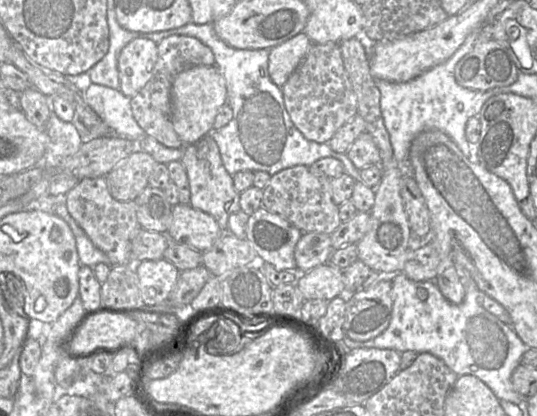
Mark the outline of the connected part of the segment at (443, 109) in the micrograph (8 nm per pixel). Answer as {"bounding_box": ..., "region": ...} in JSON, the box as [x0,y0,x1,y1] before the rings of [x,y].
{"bounding_box":[375,30,501,177],"region":[[[479,30],[470,33],[457,51],[443,64],[440,64],[420,76],[403,83],[394,83],[385,80],[375,80],[376,86],[380,90],[380,109],[384,125],[389,133],[390,143],[393,148],[394,157],[400,163],[401,177],[403,171],[412,173],[409,162],[409,150],[412,141],[422,132],[429,130],[439,130],[449,136],[466,158],[471,155],[471,144],[466,138],[466,124],[471,117],[478,116],[485,102],[492,96],[501,93],[499,87],[488,91],[476,91],[460,86],[455,79],[455,67],[457,63],[468,53],[470,53],[478,40]]]}

